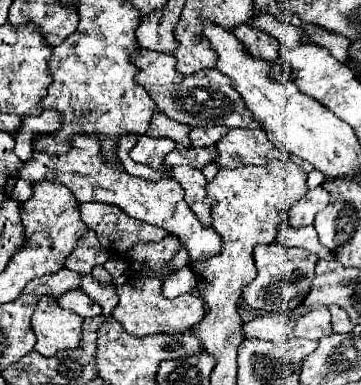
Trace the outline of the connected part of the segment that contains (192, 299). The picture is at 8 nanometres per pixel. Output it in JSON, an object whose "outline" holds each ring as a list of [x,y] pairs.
{"outline":[[[129,278],[125,284],[117,286],[119,302],[113,310],[113,318],[133,336],[151,336],[159,332],[183,332],[197,322],[203,320],[205,308],[203,300],[195,294],[183,294],[173,300],[165,298],[161,292],[161,280],[159,278]]]}

